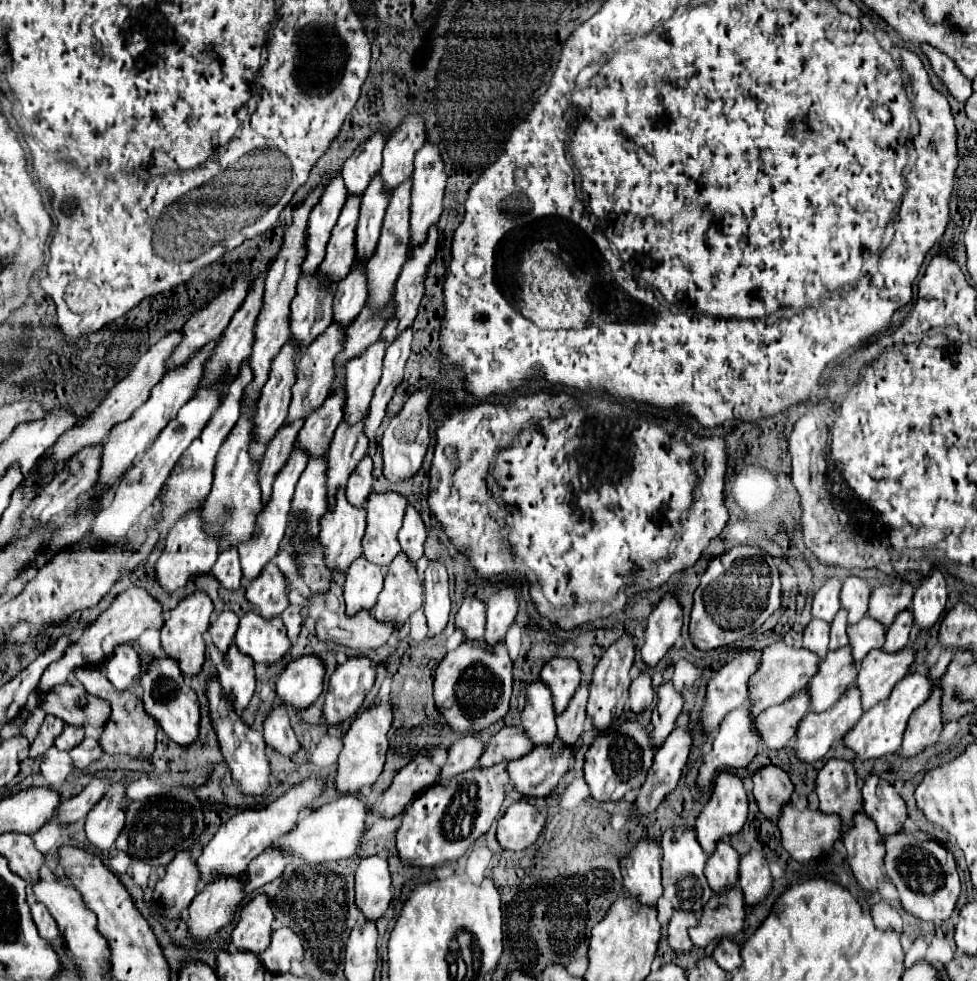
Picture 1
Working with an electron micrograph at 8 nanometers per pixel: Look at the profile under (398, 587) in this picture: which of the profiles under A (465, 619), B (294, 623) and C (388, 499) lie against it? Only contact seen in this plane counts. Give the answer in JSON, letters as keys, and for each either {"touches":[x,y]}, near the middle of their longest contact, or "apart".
{"A":"apart","B":"apart","C":{"touches":[392,560]}}

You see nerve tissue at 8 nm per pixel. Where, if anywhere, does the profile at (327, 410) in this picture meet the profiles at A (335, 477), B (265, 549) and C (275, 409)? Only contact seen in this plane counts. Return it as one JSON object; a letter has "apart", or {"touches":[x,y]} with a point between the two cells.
{"A":{"touches":[332,438]},"B":{"touches":[302,450]},"C":"apart"}

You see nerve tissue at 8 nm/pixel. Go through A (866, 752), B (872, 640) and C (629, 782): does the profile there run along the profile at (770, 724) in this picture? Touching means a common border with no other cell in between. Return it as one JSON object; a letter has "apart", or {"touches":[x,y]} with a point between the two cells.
{"A":"apart","B":"apart","C":"apart"}

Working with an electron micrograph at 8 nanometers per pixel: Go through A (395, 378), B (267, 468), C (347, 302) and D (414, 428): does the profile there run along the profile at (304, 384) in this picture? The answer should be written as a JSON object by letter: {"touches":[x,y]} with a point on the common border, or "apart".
{"A":"apart","B":{"touches":[294,421]},"C":{"touches":[339,326]},"D":"apart"}

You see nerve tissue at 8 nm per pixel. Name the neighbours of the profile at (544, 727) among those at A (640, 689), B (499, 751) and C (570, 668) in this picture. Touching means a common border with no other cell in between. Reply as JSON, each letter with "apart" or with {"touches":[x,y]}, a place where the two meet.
{"A":"apart","B":{"touches":[528,737]},"C":{"touches":[550,694]}}

